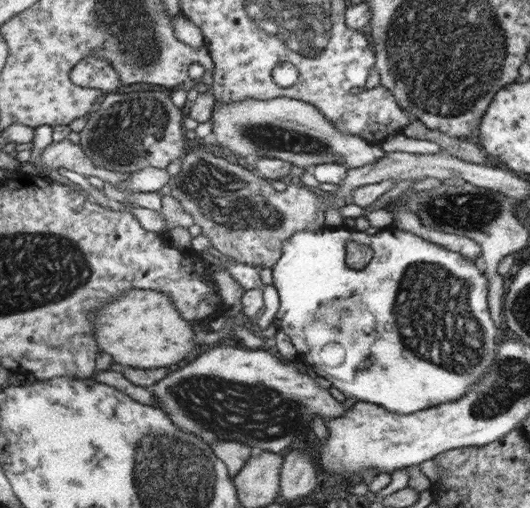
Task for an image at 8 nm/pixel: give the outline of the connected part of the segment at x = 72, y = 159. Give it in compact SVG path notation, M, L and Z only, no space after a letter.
M67 139L60 142L52 142L42 151L38 160L51 169L66 168L84 177L97 177L115 187L125 183L131 177L130 174L124 172L98 168L94 161L84 153L80 143L74 144Z

